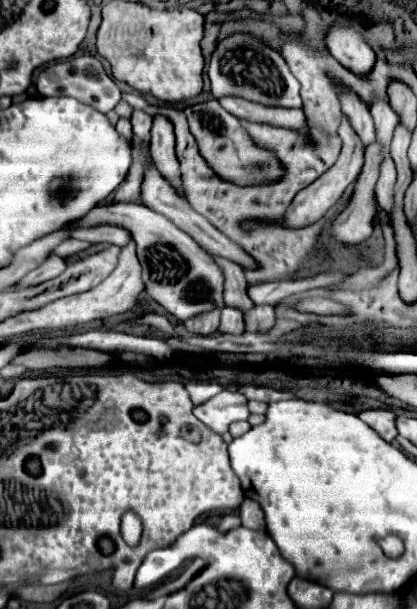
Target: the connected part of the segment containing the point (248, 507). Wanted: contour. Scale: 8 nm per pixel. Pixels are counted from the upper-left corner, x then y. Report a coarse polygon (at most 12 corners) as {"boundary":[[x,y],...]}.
{"boundary":[[244,498],[238,514],[244,528],[264,530],[264,512],[254,500]]}

